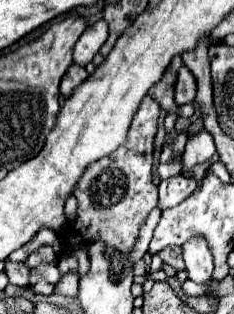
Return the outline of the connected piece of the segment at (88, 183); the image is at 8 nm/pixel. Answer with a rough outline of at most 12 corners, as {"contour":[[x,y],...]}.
{"contour":[[149,95],[127,141],[73,189],[64,247],[131,251],[157,205]]}

